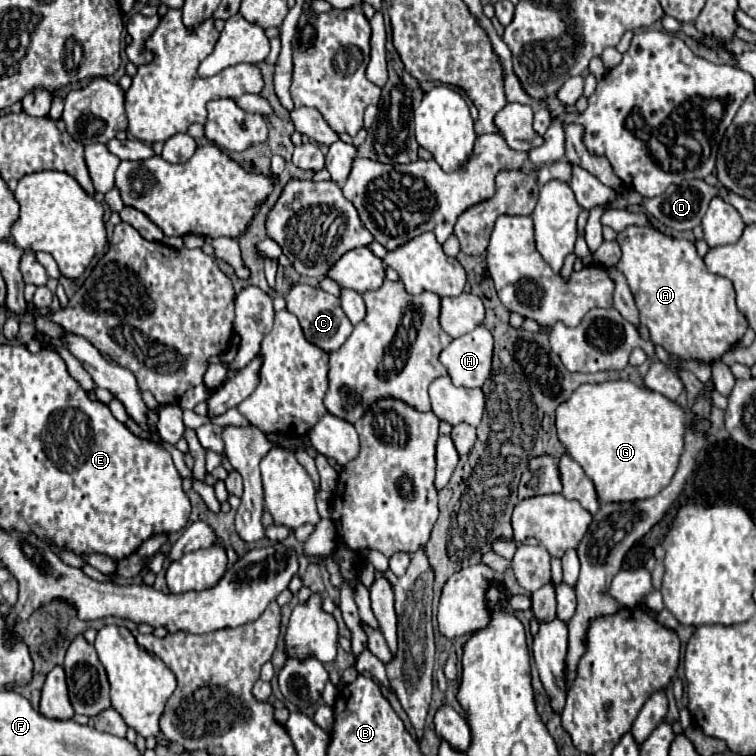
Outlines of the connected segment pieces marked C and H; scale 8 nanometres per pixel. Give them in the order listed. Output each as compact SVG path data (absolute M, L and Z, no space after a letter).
M299 283L285 295L285 301L287 301L287 311L293 313L299 319L305 339L309 343L317 345L319 349L327 351L327 353L337 351L345 343L345 339L351 335L351 331L353 331L351 321L347 319L347 315L341 309L339 297L329 295L329 293L321 291L319 287L311 287L311 285Z
M483 325L453 339L441 353L451 381L461 387L483 387L491 375L491 359L493 335Z

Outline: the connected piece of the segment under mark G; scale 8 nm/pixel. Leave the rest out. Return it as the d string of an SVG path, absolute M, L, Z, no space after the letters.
M605 381L581 385L573 397L557 407L557 435L567 447L569 455L583 467L587 477L595 483L601 501L639 501L657 495L669 485L677 463L685 451L685 433L689 429L687 413L675 401L637 387L631 381Z

